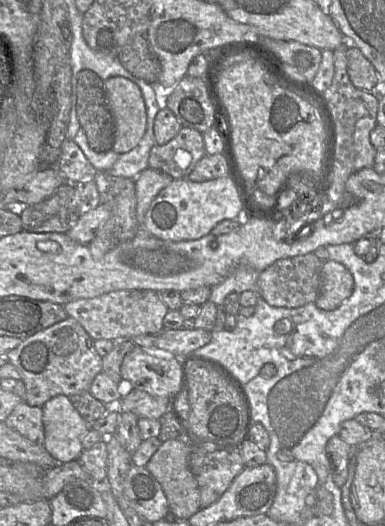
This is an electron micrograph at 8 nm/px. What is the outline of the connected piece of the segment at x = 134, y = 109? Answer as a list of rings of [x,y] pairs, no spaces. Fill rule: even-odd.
[[[114,76],[104,81],[115,123],[113,151],[127,153],[143,138],[147,128],[147,110],[140,87],[131,80]]]

